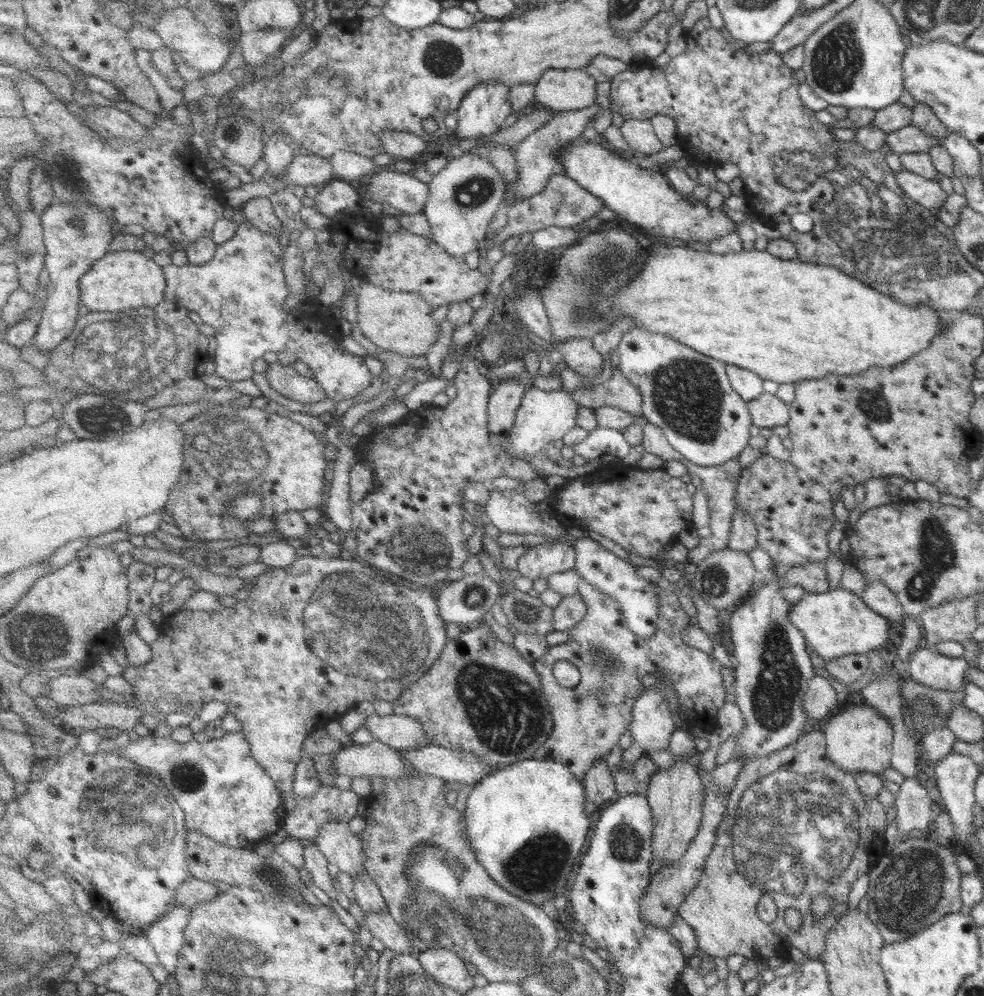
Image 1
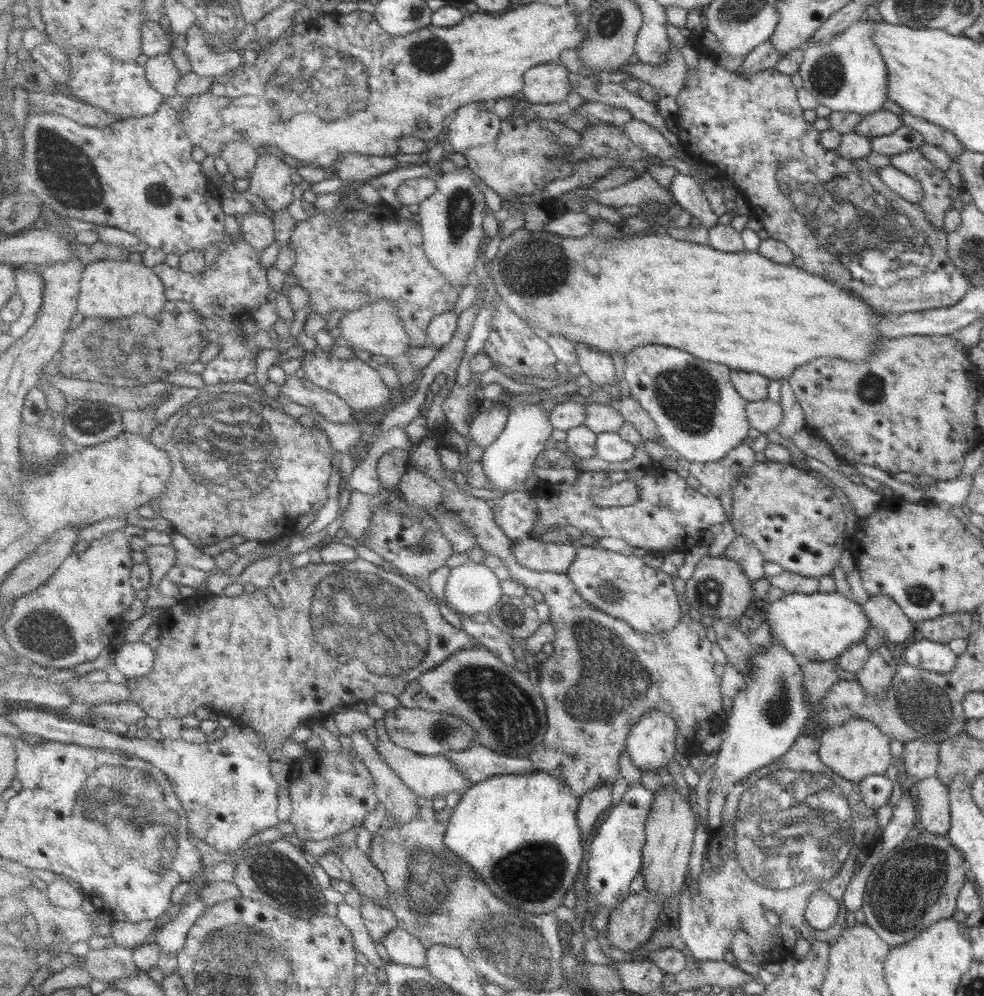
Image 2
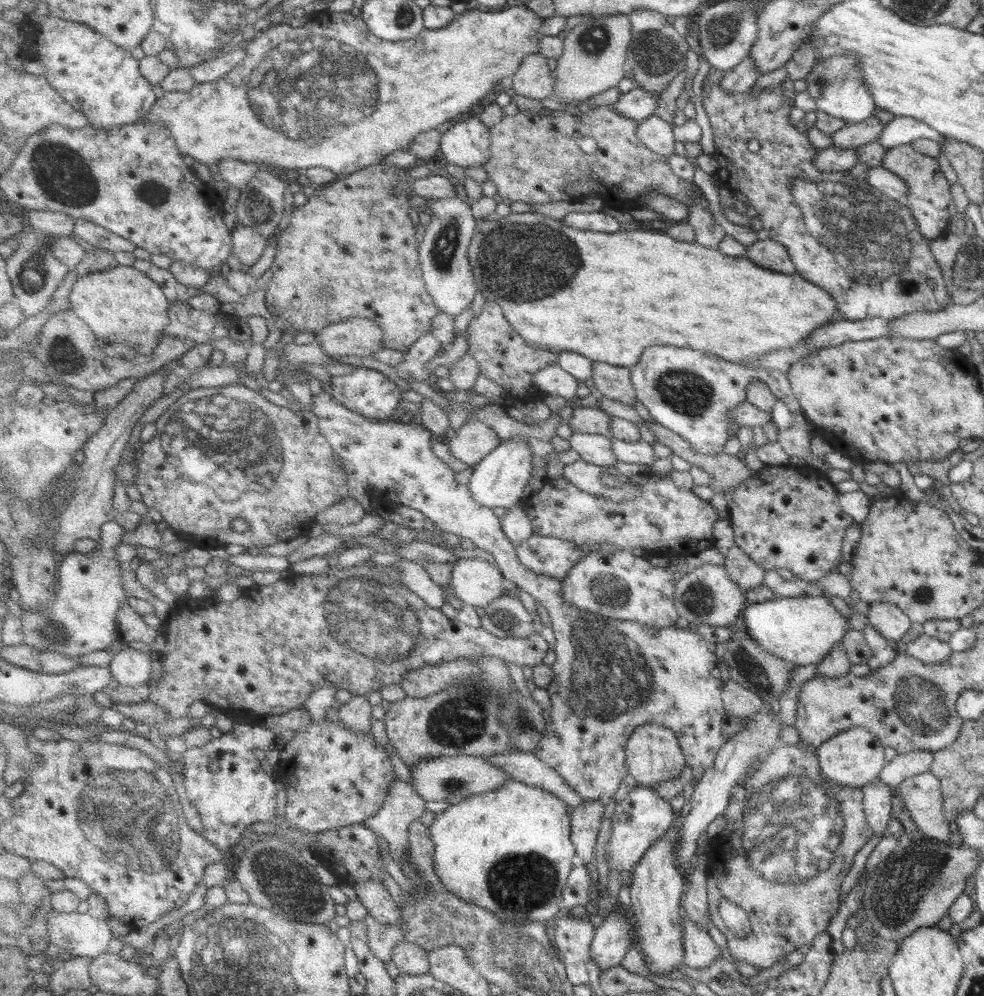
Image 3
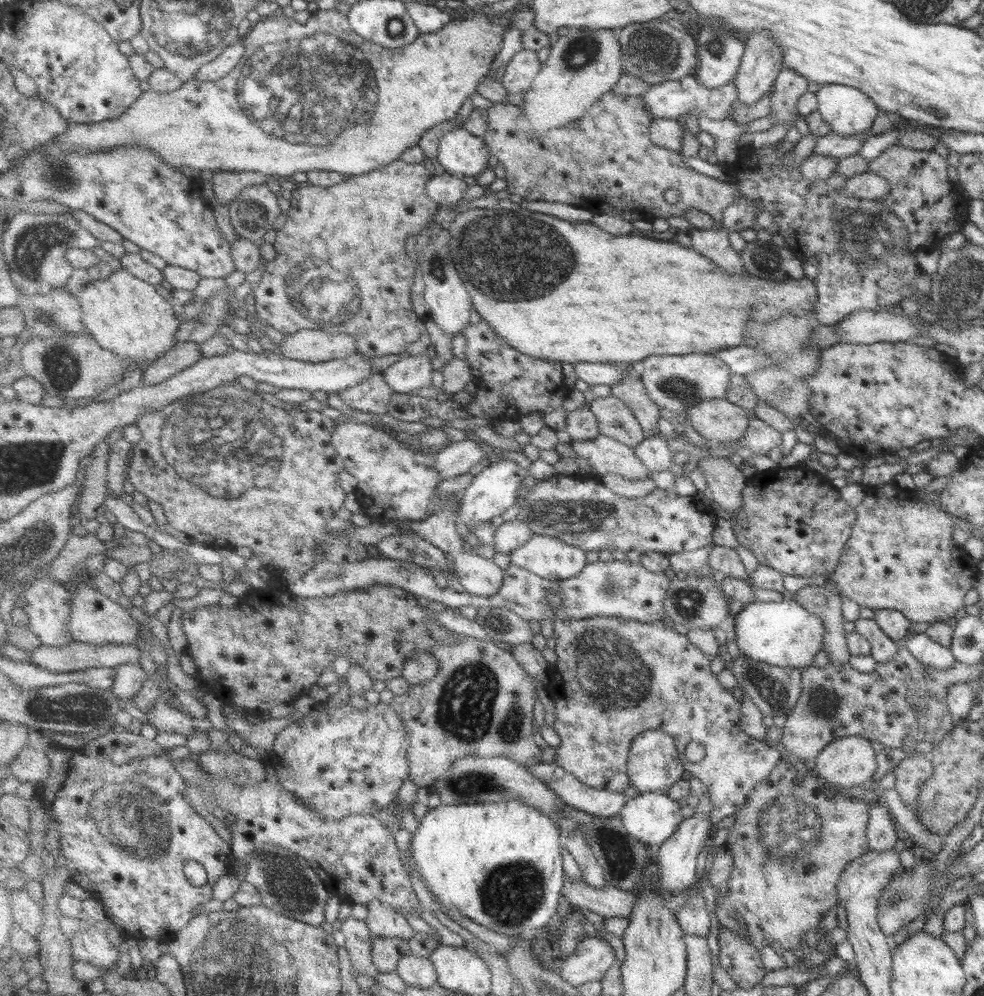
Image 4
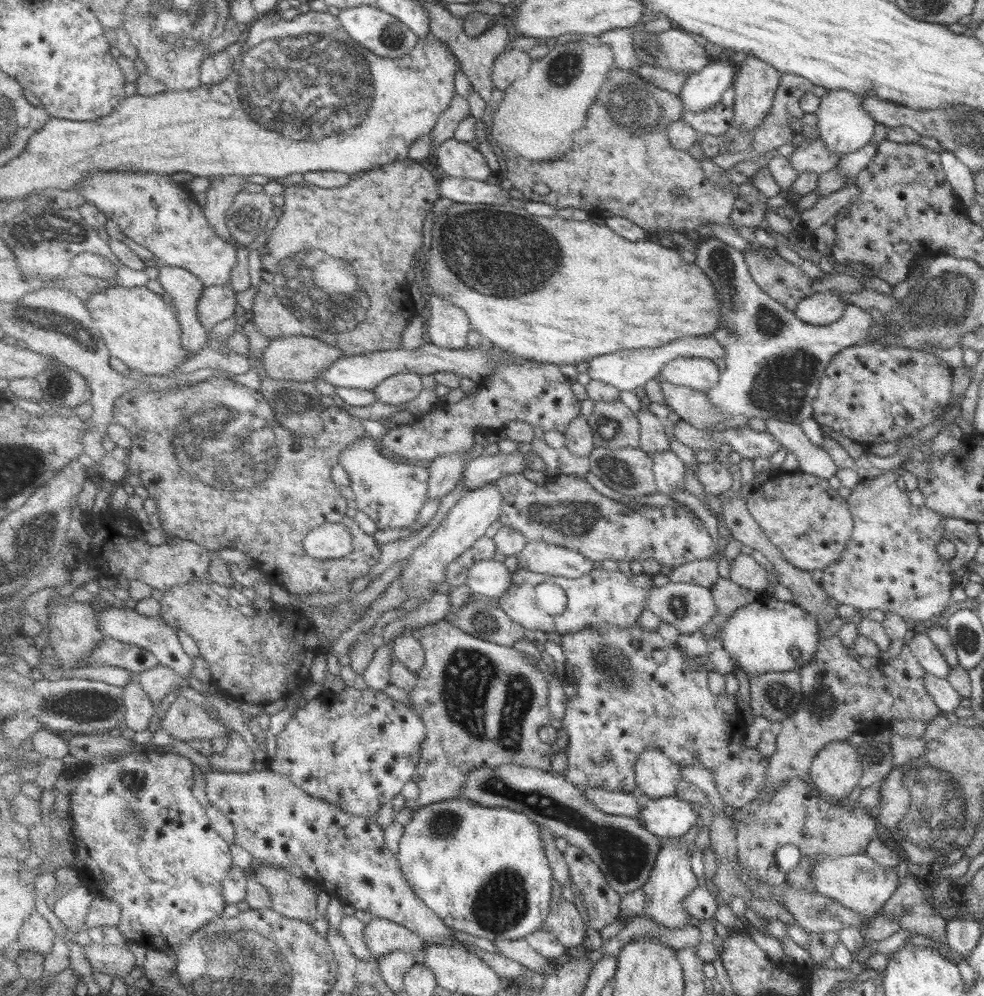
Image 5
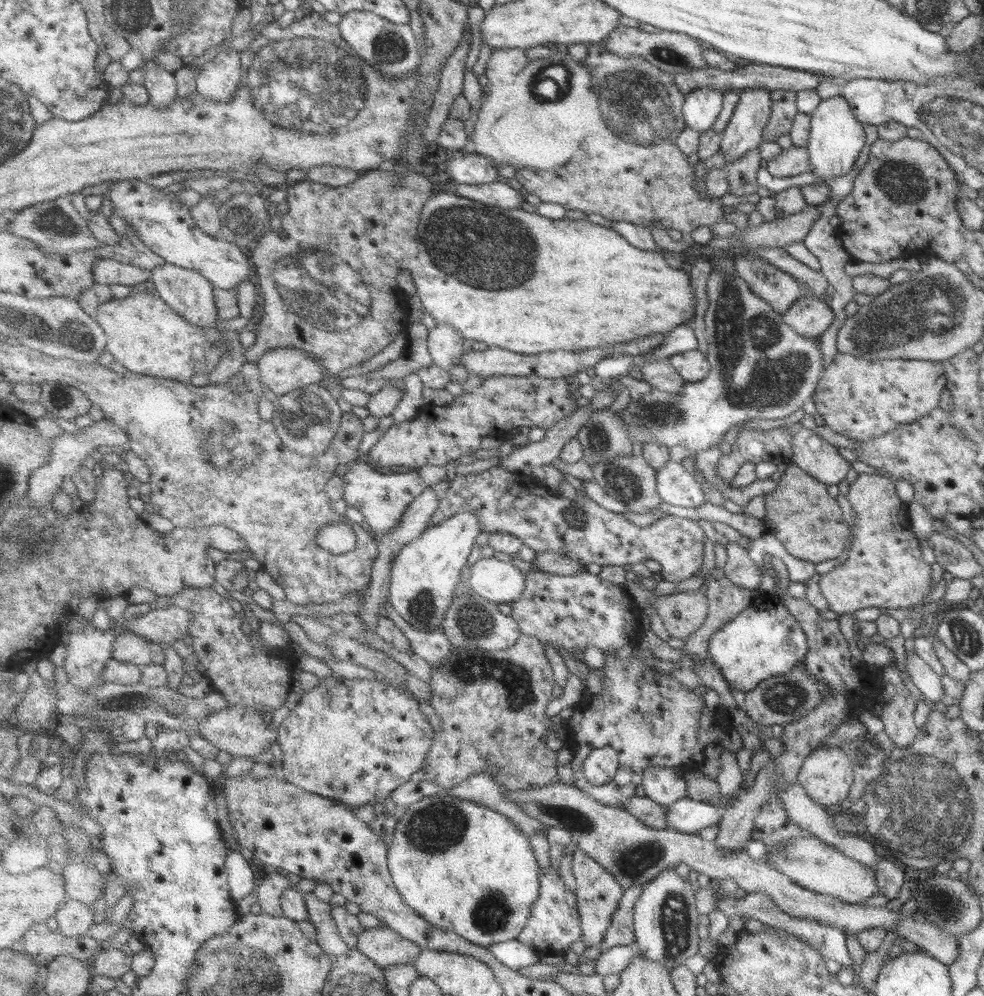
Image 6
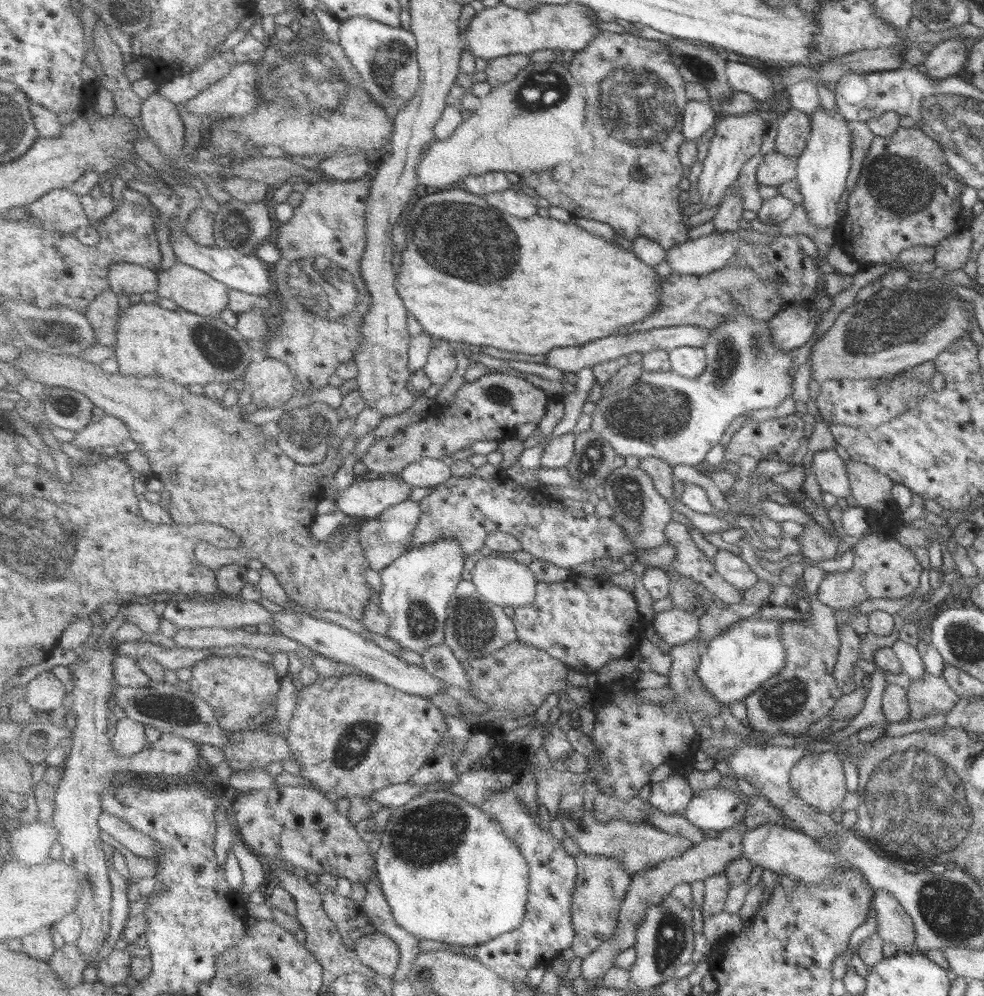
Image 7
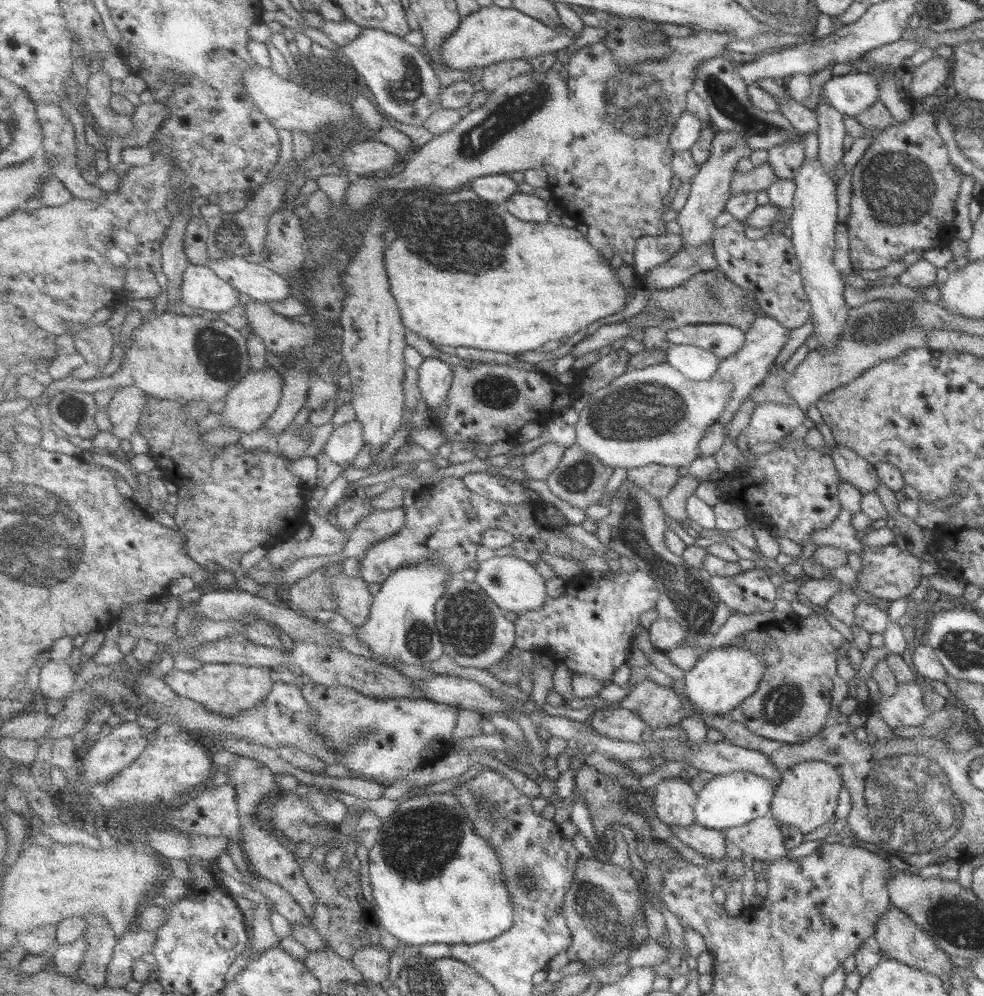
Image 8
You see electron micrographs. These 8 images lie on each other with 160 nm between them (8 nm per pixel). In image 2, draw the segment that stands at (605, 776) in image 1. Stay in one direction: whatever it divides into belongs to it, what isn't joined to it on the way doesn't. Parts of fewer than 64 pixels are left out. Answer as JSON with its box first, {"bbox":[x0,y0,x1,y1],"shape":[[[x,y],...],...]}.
{"bbox":[578,785,615,840],"shape":[[[604,785],[581,797],[578,820],[581,822],[587,840],[593,838],[592,832],[596,830],[596,826],[600,822],[600,816],[615,804],[612,790],[614,790],[612,785]]]}

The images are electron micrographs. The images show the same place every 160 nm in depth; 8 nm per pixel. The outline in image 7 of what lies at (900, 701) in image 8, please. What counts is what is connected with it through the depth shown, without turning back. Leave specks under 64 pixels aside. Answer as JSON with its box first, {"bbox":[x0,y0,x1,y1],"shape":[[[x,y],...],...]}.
{"bbox":[907,673,959,720],"shape":[[[927,673],[922,679],[910,679],[907,695],[909,720],[947,713],[959,701],[959,696],[941,677]]]}

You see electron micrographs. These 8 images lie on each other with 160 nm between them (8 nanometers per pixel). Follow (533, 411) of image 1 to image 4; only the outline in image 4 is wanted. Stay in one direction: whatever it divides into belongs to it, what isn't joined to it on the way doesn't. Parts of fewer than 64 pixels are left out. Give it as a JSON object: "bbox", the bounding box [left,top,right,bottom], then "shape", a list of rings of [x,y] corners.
{"bbox":[457,458,526,538],"shape":[[[504,458],[479,468],[475,482],[464,490],[462,507],[458,511],[457,524],[463,538],[470,536],[478,525],[494,520],[496,516],[502,516],[512,506],[519,502],[519,492],[526,478],[522,477],[522,467],[516,462]]]}

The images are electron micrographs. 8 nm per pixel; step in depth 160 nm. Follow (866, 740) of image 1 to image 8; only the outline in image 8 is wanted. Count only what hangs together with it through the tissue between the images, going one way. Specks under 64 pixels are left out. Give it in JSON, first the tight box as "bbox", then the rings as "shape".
{"bbox":[771,761,843,835],"shape":[[[804,761],[781,772],[781,781],[771,805],[771,816],[778,824],[784,823],[798,828],[806,835],[828,822],[838,804],[838,795],[843,784],[834,767],[824,761]]]}

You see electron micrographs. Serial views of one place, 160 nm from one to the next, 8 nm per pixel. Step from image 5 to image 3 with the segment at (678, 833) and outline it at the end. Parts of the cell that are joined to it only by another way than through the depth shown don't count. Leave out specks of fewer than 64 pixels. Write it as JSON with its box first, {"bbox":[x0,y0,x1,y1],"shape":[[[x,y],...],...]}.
{"bbox":[607,786,682,873],"shape":[[[637,786],[628,796],[618,803],[612,817],[613,833],[607,846],[610,869],[633,873],[634,868],[649,852],[649,848],[673,828],[673,824],[682,820],[672,808],[669,799],[664,798],[654,788]]]}

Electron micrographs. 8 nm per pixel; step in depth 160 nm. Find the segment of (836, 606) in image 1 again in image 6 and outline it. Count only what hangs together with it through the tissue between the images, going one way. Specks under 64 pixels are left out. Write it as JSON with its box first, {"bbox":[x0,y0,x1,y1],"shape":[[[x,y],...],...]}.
{"bbox":[710,596,808,692],"shape":[[[776,596],[756,600],[711,640],[710,654],[732,691],[748,692],[764,680],[803,664],[808,653],[801,624]]]}

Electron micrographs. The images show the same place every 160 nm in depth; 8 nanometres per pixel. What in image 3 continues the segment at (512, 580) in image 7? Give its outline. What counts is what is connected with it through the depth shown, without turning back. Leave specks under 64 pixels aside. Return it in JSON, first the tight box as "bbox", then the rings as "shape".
{"bbox":[451,557,509,608],"shape":[[[478,557],[455,563],[451,586],[465,607],[487,608],[506,594],[509,582],[501,567]]]}

